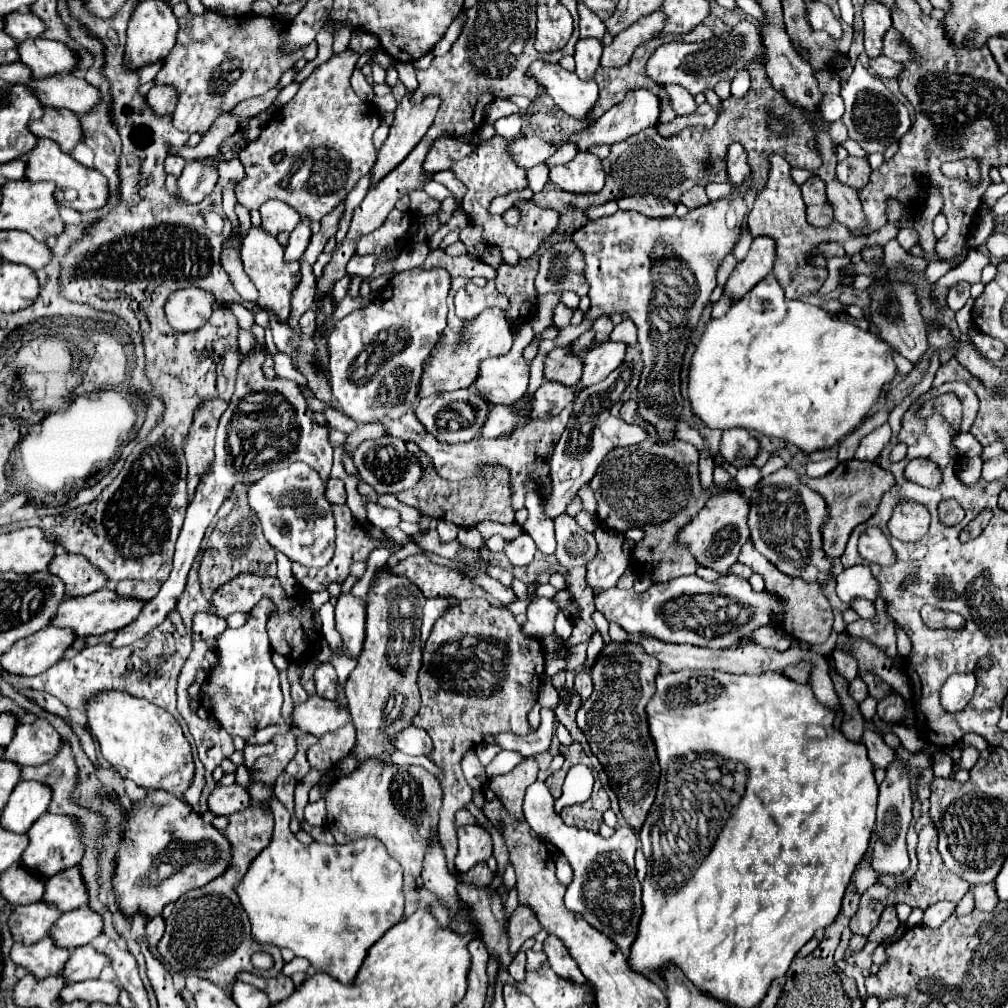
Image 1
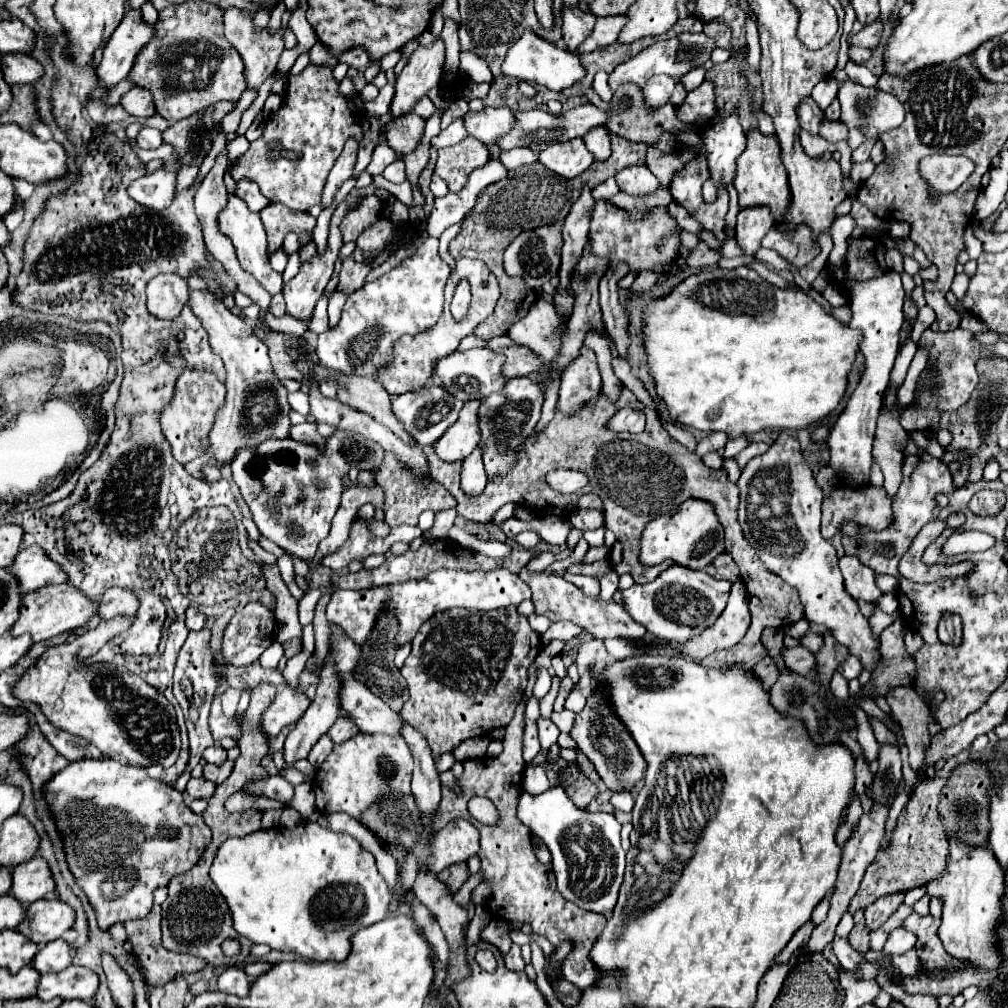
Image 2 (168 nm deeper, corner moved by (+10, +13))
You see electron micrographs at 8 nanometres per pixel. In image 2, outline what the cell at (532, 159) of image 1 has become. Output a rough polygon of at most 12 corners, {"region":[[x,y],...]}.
{"region":[[486,106],[464,114],[470,136],[494,144],[510,130],[514,116],[506,106]]}

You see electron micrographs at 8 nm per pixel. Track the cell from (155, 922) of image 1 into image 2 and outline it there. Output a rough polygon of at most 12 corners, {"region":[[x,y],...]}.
{"region":[[160,906],[124,922],[144,982],[164,986],[202,972],[204,958],[176,954],[160,942]]}

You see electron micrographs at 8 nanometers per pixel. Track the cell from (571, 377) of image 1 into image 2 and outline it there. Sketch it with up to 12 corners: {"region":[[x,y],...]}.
{"region":[[510,336],[486,340],[486,348],[502,354],[502,376],[530,376],[540,358]]}

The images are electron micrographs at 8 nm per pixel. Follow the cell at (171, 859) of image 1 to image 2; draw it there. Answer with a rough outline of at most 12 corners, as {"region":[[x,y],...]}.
{"region":[[142,766],[42,792],[100,930],[144,918],[210,828]]}

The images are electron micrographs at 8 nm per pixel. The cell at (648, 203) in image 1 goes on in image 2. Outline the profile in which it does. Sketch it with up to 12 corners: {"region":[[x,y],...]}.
{"region":[[642,164],[616,174],[622,192],[652,194],[658,178]]}

